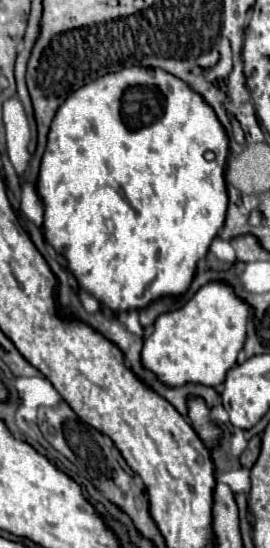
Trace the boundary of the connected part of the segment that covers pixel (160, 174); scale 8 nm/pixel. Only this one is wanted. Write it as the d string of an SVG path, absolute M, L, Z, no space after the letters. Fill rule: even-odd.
M129 67L121 69L119 73L109 73L105 77L99 77L97 81L83 85L77 89L71 97L65 99L65 103L57 109L47 149L41 159L39 179L37 179L37 193L45 205L45 221L43 221L43 233L49 245L57 253L61 253L67 259L67 269L77 279L79 287L93 295L103 307L111 309L113 313L131 311L131 309L145 309L153 301L161 297L181 297L189 289L197 263L207 255L211 241L217 237L219 229L225 223L227 215L227 185L225 185L225 161L229 153L229 139L219 123L215 111L205 103L205 99L195 93L189 85L185 85L181 79L173 77L171 73L163 69L147 69L147 67ZM213 151L215 159L207 161L205 153Z

